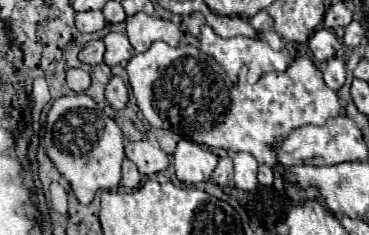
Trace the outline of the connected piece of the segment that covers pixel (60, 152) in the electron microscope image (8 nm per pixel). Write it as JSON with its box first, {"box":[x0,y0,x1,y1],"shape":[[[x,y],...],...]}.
{"box":[45,93,123,205],"shape":[[[85,93],[65,95],[53,101],[47,113],[45,149],[57,171],[69,181],[75,197],[87,205],[99,189],[115,189],[121,183],[123,131],[119,125],[99,109],[99,105]]]}

